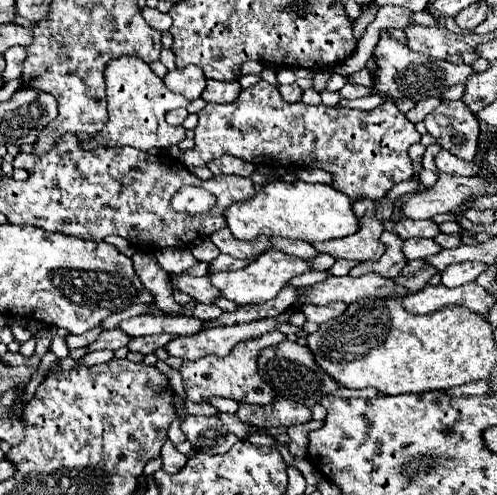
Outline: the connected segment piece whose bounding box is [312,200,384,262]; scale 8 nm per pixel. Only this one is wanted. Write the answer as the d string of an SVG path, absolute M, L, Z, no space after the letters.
M356 200L354 202L354 214L360 220L360 230L352 236L334 240L334 242L312 242L312 246L318 252L330 254L336 260L378 260L384 254L384 244L380 242L380 234L384 232L384 224L376 220L376 202L372 200Z

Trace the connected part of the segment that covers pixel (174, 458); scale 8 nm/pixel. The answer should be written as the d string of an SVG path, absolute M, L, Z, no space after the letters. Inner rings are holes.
M166 440L164 442L164 446L162 446L162 462L164 462L164 466L162 466L162 470L164 472L170 472L170 474L174 474L174 472L178 472L184 464L186 464L186 456L184 454L180 454L174 446L172 446L172 440Z

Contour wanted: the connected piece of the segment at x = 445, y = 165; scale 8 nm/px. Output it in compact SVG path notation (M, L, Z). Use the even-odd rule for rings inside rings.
M440 150L436 154L436 166L438 166L438 172L454 174L454 176L478 176L478 172L480 172L480 168L474 162L462 160L462 158L450 154L448 150Z

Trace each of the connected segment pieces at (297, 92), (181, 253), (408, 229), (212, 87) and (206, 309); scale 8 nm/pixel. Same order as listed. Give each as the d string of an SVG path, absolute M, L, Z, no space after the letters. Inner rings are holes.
M278 84L278 92L282 94L282 98L286 98L286 102L300 102L302 96L302 90L296 84L288 84L288 86Z
M162 248L154 256L168 274L182 274L196 264L196 258L188 248Z
M402 218L400 222L394 224L394 232L402 238L434 238L438 236L438 224L432 220L410 220L410 218Z
M206 80L206 88L202 92L202 98L206 102L234 102L240 94L238 82L218 82L218 80Z
M196 304L196 308L194 308L194 318L198 318L198 320L218 318L220 314L222 314L222 310L214 304Z

